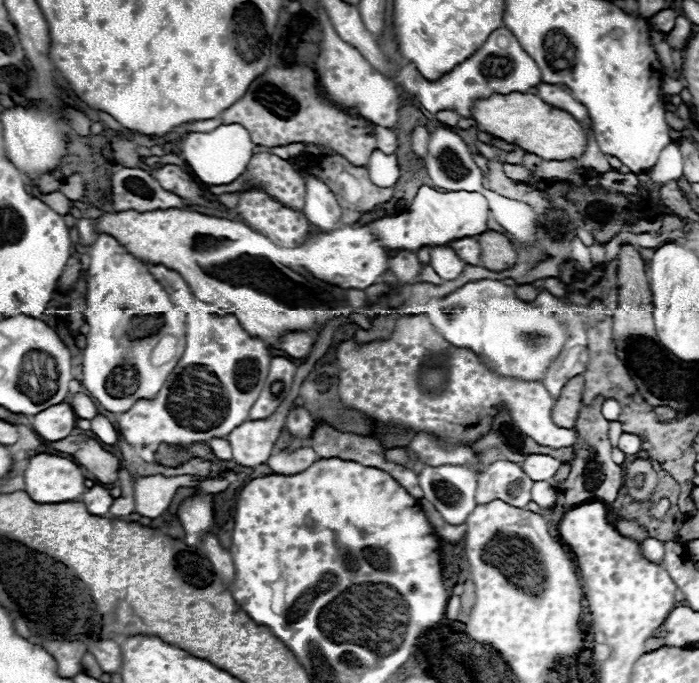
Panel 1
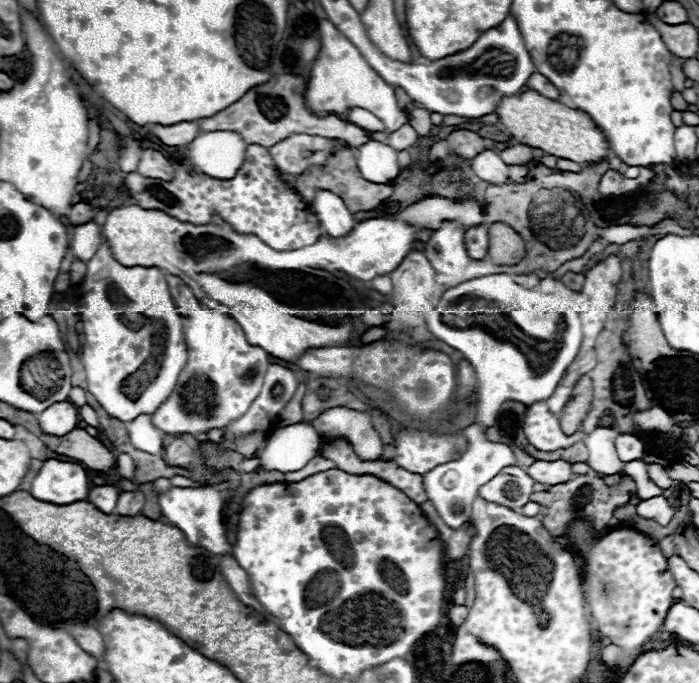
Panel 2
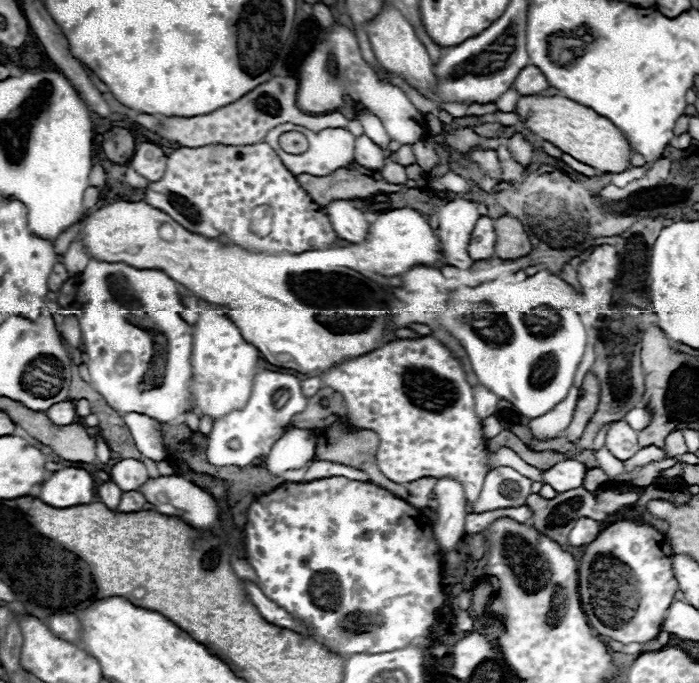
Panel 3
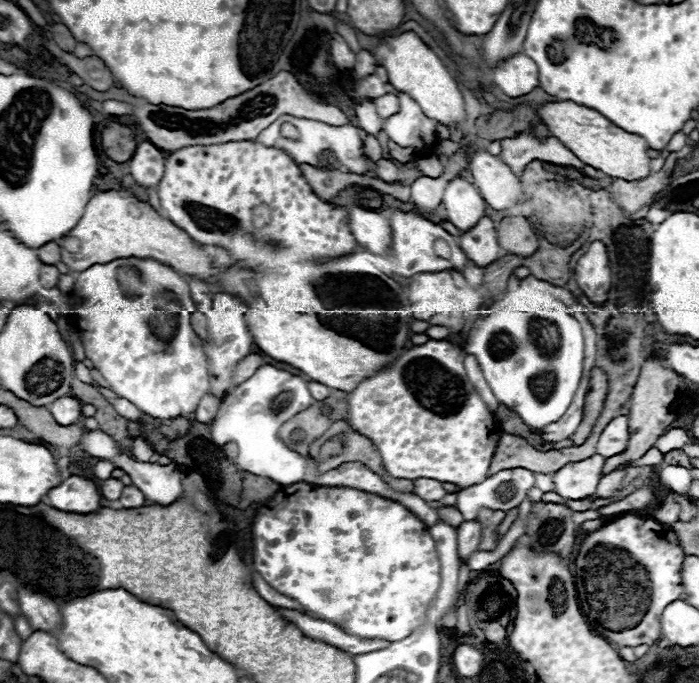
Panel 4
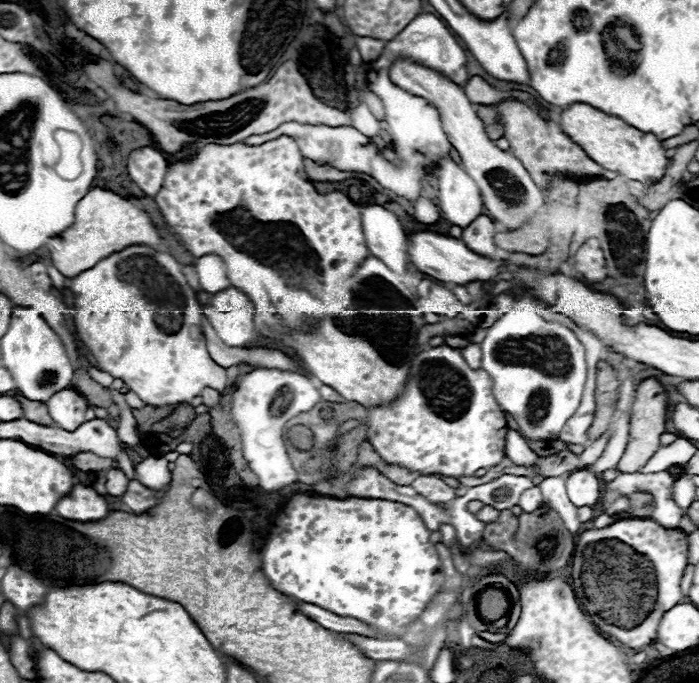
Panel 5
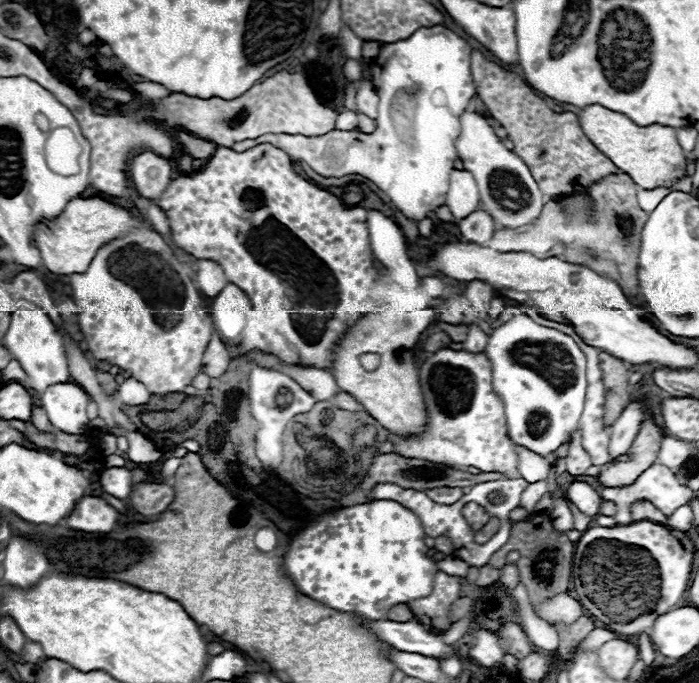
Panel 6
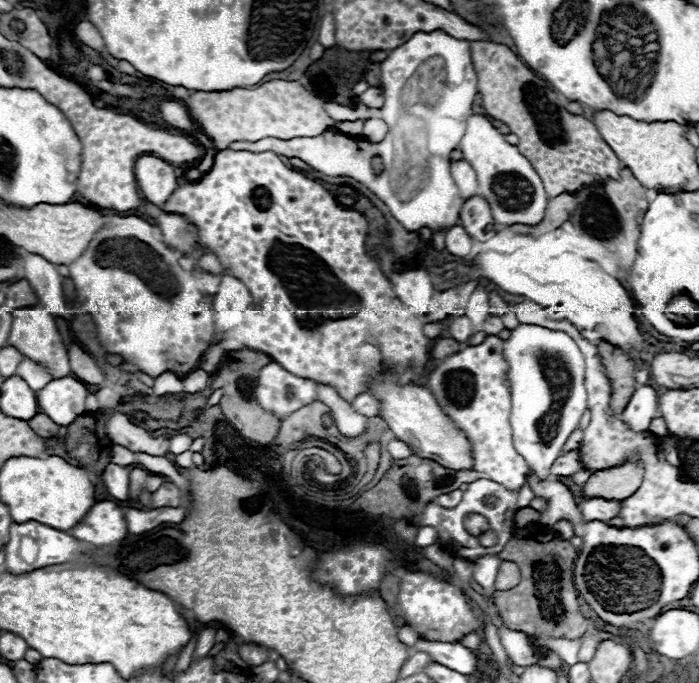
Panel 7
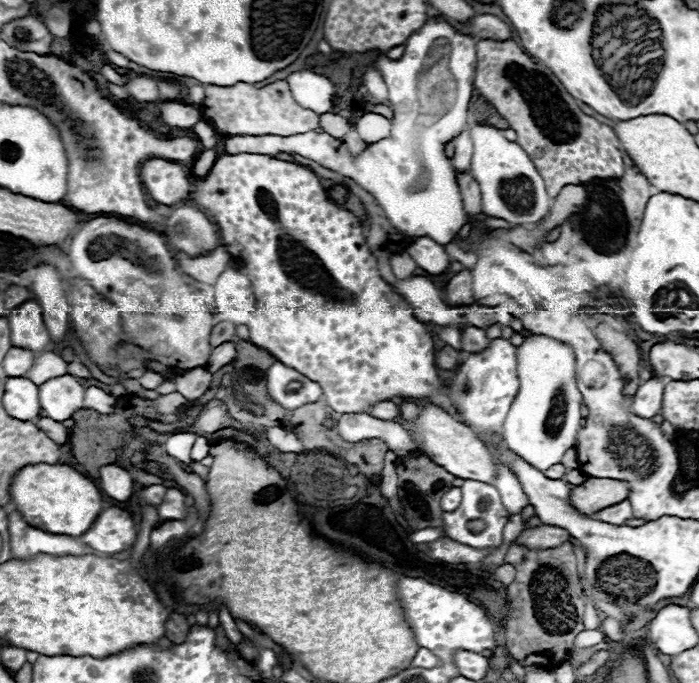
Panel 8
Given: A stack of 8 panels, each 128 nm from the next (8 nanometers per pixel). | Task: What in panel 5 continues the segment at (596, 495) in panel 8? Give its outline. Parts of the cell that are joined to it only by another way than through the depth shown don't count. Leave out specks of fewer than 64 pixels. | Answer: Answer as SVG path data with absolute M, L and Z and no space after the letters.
M656 378L642 380L638 384L638 388L636 388L636 398L634 398L634 406L632 406L630 442L628 442L628 446L626 446L620 462L616 464L618 472L624 472L624 474L638 472L654 456L654 452L660 448L660 436L664 434L666 412L668 412L668 396L666 396L662 384Z

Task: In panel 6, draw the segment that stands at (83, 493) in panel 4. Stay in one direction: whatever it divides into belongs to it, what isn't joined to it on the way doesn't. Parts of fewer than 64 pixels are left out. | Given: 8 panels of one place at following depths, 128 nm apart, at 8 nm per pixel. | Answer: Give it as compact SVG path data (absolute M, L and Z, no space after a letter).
M86 496L74 508L74 514L64 520L64 524L72 530L88 532L88 534L108 534L120 522L120 514L102 498Z

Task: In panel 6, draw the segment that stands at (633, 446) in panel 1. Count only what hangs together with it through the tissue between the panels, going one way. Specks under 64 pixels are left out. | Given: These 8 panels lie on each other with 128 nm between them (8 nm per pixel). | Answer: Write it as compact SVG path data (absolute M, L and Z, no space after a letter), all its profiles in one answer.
M574 432L572 434L572 440L570 440L570 450L568 450L568 456L564 458L564 470L572 476L580 476L586 472L586 468L592 466L588 454L584 452L582 448L582 436L580 432Z

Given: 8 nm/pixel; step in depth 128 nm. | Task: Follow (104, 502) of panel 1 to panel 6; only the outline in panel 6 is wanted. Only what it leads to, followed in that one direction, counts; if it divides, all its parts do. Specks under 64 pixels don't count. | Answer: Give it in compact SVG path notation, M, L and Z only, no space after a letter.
M106 468L100 474L100 484L104 492L112 494L114 498L128 498L132 488L132 472L128 468Z

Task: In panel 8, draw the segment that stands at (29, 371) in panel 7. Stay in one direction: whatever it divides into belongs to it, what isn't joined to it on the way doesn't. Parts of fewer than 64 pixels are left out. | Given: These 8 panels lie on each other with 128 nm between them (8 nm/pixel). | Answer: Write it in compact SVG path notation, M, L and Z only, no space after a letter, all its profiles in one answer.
M44 352L38 356L38 362L34 364L34 370L30 370L28 378L40 386L42 382L50 380L50 378L56 378L56 376L64 376L68 374L68 364L54 352Z

